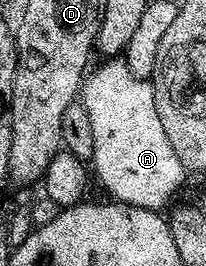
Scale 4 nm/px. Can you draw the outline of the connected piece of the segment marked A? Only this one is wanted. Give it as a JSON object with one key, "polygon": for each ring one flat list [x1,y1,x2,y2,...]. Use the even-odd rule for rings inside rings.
{"polygon":[[114,58,104,64,82,85,84,112,92,131,90,164,95,179,96,176,100,179,113,201,139,208,163,209,163,204,179,190,184,180,184,163,174,154,174,146,170,146,170,138,166,138,166,130,162,130,151,83,130,74,123,59]]}

